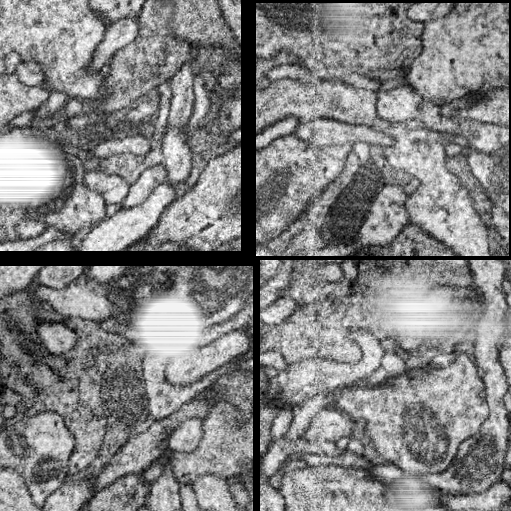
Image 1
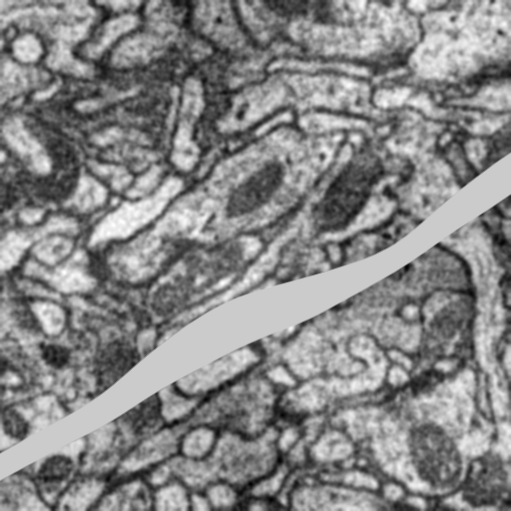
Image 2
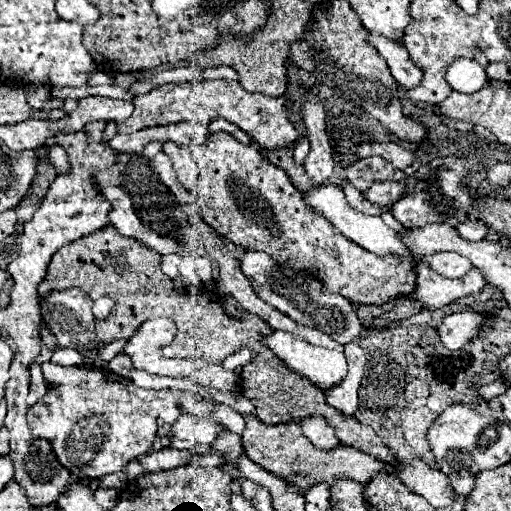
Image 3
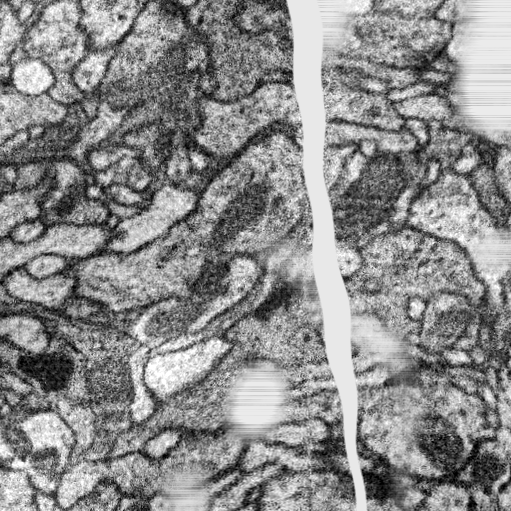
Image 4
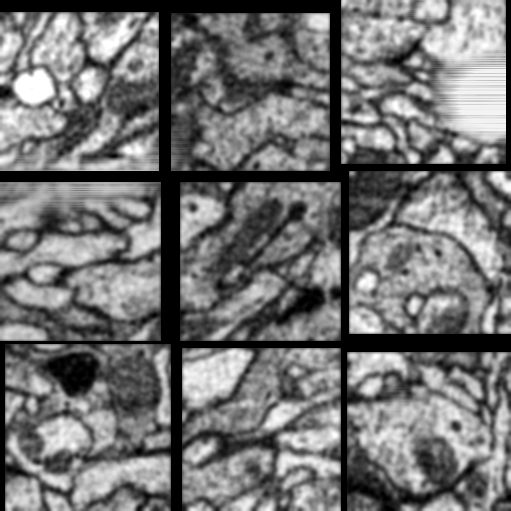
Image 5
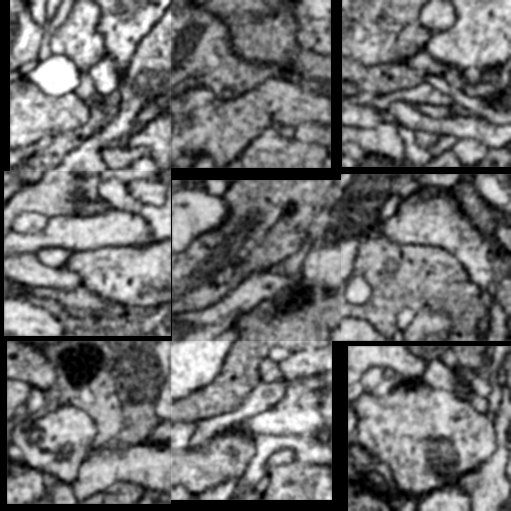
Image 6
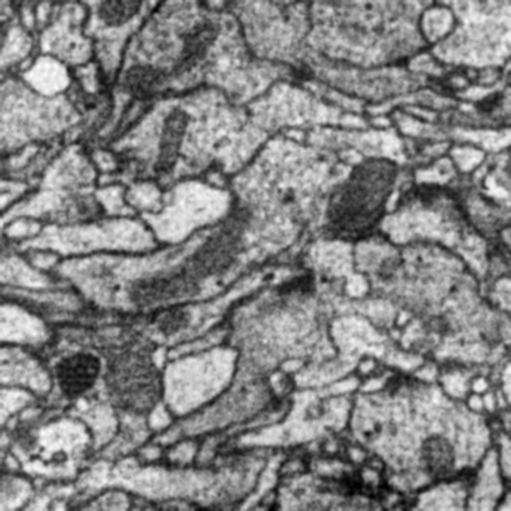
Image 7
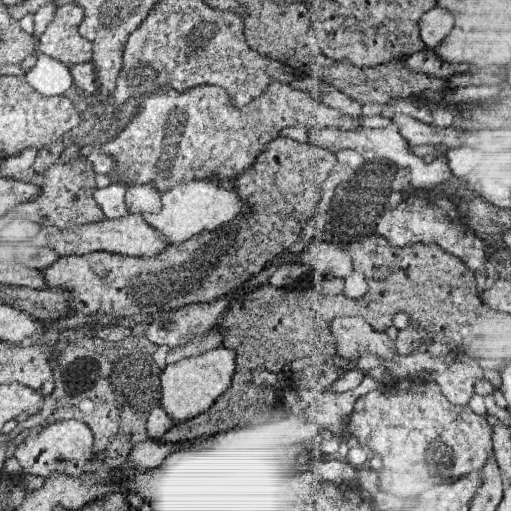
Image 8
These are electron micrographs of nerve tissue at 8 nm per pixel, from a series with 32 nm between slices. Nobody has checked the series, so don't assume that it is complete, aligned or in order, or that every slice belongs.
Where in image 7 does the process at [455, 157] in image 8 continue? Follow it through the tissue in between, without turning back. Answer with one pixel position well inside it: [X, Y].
[466, 156]

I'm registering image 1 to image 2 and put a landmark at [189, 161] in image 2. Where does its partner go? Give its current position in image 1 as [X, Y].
[181, 167]

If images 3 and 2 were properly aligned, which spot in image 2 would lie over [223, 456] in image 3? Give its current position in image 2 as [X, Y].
[299, 475]

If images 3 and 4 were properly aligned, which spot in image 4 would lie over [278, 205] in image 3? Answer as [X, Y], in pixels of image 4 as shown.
[220, 207]

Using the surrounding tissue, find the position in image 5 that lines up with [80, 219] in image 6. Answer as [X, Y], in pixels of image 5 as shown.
[66, 235]

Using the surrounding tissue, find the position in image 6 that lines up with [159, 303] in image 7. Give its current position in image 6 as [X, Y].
[163, 298]

